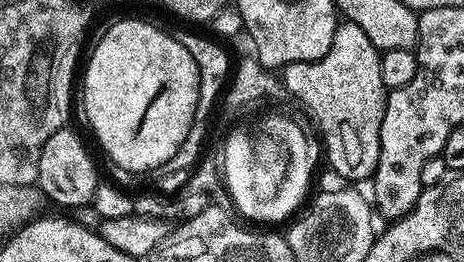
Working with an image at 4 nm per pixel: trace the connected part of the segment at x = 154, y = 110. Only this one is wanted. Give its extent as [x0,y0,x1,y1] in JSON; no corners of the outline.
[83,19,199,173]

